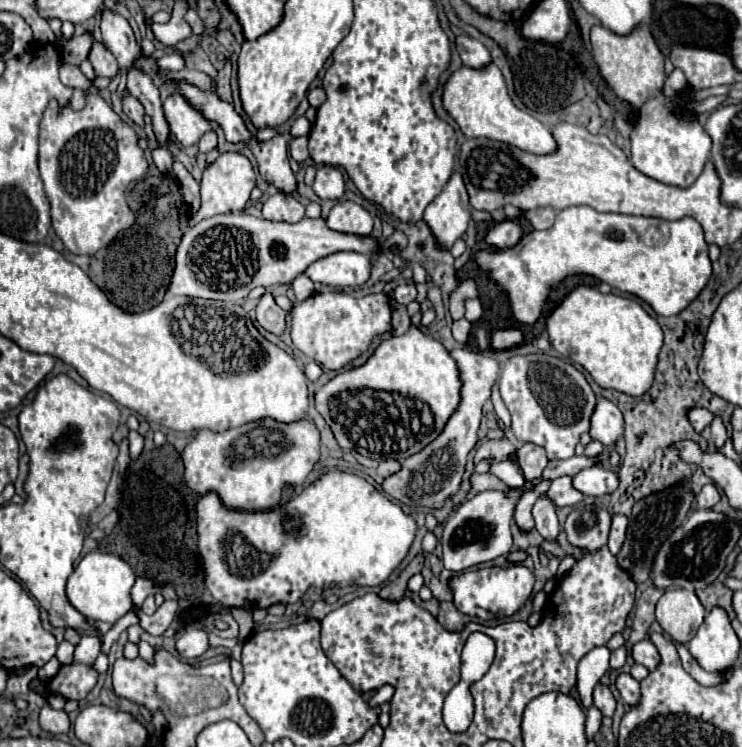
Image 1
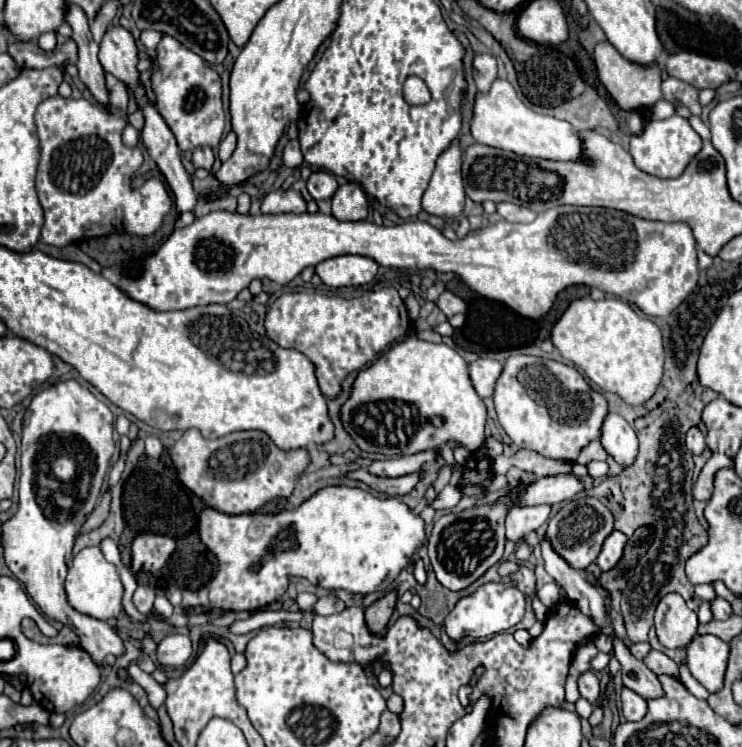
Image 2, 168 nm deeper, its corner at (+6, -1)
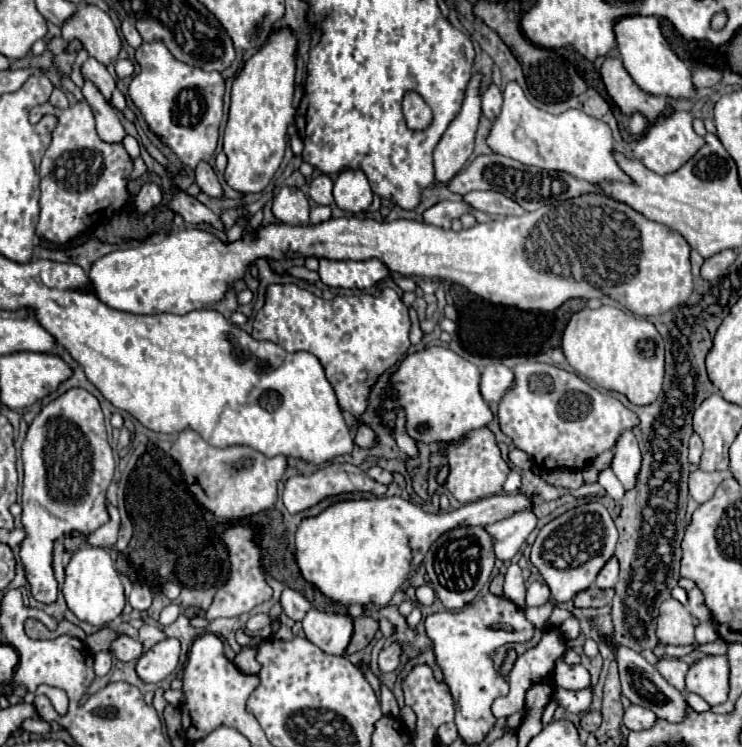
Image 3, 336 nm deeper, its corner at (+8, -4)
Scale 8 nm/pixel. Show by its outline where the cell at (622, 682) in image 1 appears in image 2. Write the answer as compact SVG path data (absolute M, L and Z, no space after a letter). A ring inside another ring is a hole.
M623 690L621 712L629 722L637 722L647 714L647 700L639 694L633 694L633 690Z

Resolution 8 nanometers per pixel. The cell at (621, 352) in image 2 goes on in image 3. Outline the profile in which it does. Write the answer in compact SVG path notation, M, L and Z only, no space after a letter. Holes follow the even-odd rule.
M609 305L599 309L585 307L571 315L561 337L561 351L575 373L603 389L623 393L633 405L651 405L661 393L665 343L653 323L643 317Z

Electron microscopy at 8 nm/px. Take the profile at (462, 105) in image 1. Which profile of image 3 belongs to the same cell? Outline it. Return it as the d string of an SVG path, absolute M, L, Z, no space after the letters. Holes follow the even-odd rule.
M509 83L503 91L501 115L491 125L487 145L493 153L517 159L523 165L565 171L589 183L631 181L613 159L613 135L605 121L589 117L579 109L569 109L561 115L541 111L527 101L517 83Z

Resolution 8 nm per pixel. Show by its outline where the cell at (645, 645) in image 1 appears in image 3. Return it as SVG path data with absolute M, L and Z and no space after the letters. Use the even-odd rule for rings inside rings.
M659 659L655 669L679 691L683 691L683 675L687 675L689 665L681 659Z

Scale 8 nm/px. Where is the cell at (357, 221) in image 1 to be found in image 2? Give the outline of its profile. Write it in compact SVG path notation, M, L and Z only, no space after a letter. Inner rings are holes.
M347 182L333 194L333 216L341 220L365 220L367 196L359 182Z

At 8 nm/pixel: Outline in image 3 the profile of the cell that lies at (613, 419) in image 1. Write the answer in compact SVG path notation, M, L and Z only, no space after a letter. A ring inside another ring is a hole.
M623 431L613 449L611 469L619 477L625 489L633 489L639 467L641 467L641 453L637 447L637 439L631 431Z

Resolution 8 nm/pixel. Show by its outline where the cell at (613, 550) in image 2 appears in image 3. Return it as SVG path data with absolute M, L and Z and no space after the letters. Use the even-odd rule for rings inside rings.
M611 557L611 561L607 561L607 565L599 571L595 585L599 589L609 589L609 587L615 587L617 579L619 579L619 561L617 561L617 557Z

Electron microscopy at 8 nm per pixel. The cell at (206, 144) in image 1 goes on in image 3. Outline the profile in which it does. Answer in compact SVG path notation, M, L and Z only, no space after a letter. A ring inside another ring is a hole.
M201 161L195 169L195 181L201 187L203 193L207 193L209 197L223 197L223 189L211 169L211 165L207 161Z

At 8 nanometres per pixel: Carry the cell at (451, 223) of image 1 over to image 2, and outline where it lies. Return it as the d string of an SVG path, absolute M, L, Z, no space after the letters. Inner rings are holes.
M455 138L451 146L437 158L435 172L431 176L429 188L423 196L423 208L429 214L457 218L463 212L465 192L461 178L463 150Z

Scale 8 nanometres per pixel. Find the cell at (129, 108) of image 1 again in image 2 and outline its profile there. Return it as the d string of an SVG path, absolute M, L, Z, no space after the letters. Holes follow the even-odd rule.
M105 74L105 80L107 80L107 90L109 90L109 102L113 108L119 108L119 110L127 110L127 86L115 78L113 74Z

